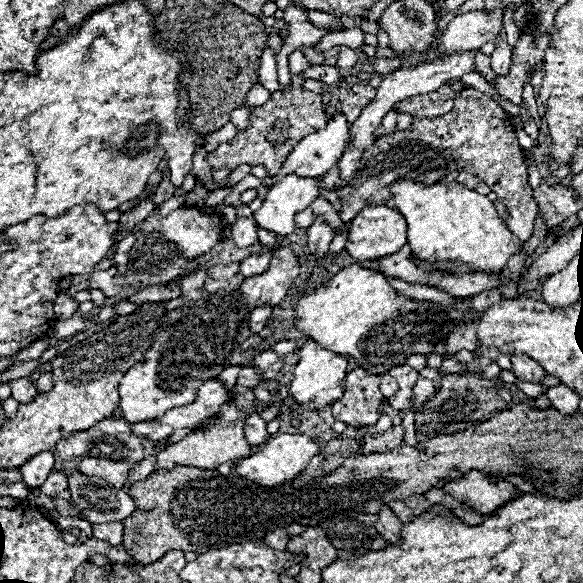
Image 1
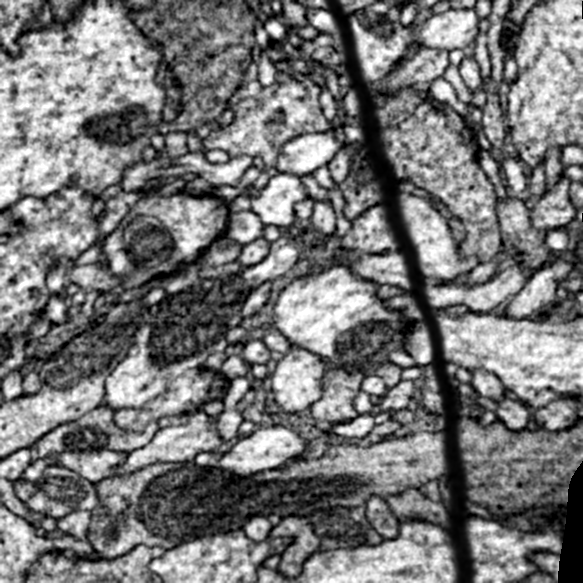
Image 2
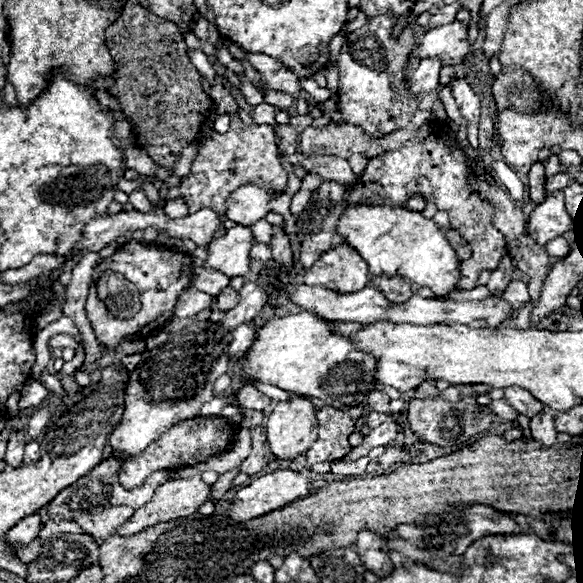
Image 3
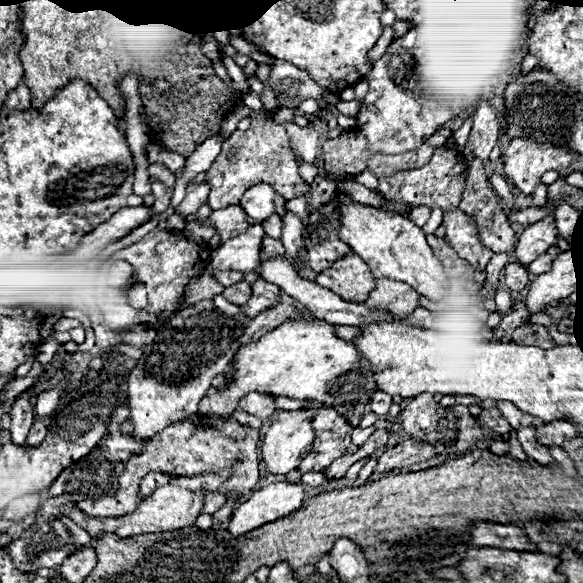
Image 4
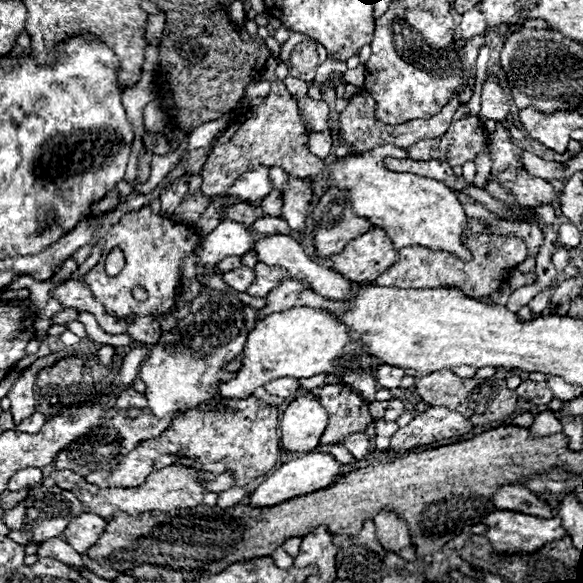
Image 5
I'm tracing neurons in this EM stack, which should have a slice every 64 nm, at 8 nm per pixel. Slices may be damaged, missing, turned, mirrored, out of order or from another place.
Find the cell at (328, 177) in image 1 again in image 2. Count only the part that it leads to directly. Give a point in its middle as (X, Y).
(340, 167)

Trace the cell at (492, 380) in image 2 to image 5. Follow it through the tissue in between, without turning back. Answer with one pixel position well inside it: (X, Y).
(564, 392)

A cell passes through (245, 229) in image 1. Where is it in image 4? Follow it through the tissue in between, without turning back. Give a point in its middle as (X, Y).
(228, 279)

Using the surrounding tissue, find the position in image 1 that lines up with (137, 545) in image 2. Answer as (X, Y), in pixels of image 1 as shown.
(168, 551)

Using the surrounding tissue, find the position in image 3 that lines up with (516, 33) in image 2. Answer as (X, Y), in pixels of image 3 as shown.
(501, 45)

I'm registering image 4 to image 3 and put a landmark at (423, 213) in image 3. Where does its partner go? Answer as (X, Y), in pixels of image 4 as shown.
(423, 227)

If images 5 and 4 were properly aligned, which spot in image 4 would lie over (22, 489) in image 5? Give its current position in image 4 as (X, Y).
(19, 515)

